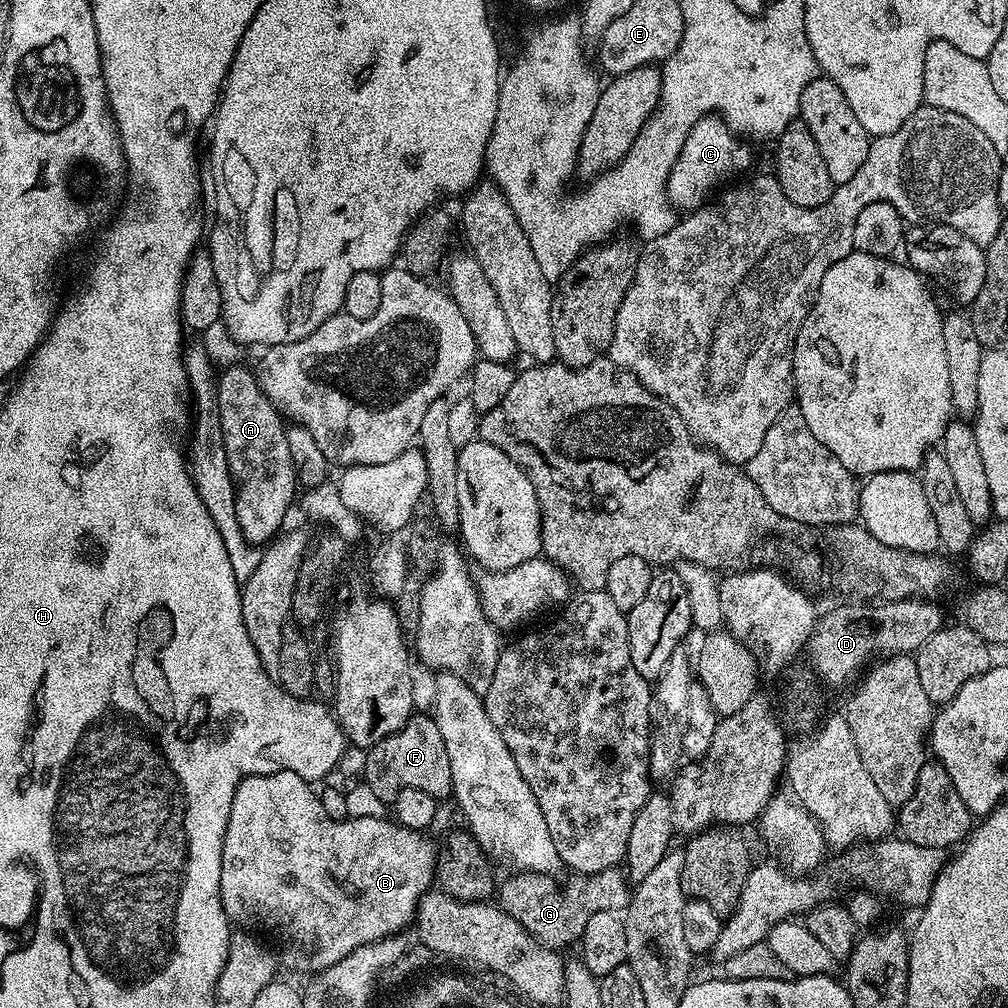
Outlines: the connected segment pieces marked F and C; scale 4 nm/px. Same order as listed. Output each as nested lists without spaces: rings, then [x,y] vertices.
[[[413,714],[403,728],[367,749],[365,756],[368,757],[364,760],[363,783],[368,784],[385,802],[395,798],[398,790],[431,789],[432,783],[450,770],[450,758],[446,758],[446,746],[442,742],[442,734],[438,734],[438,722],[432,714]]]
[[[719,115],[706,116],[691,130],[668,179],[668,200],[677,210],[695,210],[705,203],[708,188],[704,184],[720,184],[735,172],[744,172],[752,164],[752,152],[738,139]]]

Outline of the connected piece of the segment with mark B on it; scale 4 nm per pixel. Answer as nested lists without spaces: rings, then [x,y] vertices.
[[[268,772],[265,776],[247,776],[240,783],[234,794],[234,802],[230,806],[230,818],[224,835],[220,897],[229,921],[236,922],[241,912],[250,923],[269,928],[282,943],[292,947],[278,952],[283,967],[285,964],[286,967],[297,968],[300,972],[319,974],[328,967],[334,966],[335,963],[342,962],[352,953],[361,951],[367,944],[378,943],[396,932],[407,929],[415,921],[420,900],[433,887],[432,879],[435,881],[438,876],[438,848],[424,837],[427,835],[423,831],[404,828],[392,818],[358,817],[334,821],[327,816],[319,795],[314,790],[312,793],[312,788],[313,785],[302,779],[297,772]]]

